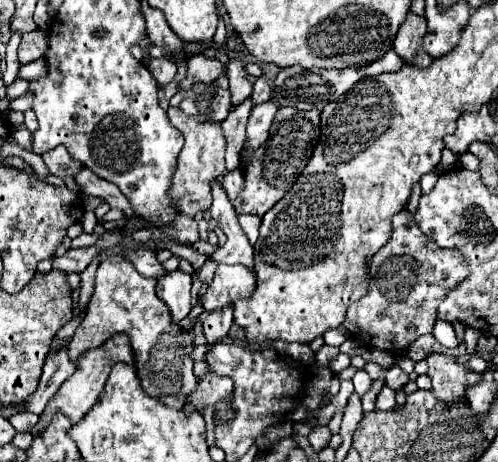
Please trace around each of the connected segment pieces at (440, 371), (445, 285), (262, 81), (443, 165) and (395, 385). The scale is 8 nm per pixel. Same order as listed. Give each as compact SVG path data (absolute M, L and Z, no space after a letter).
M431 354L427 356L429 372L427 376L433 382L433 394L445 402L463 402L467 388L471 384L477 384L481 374L467 372L465 366L455 362L455 356L445 356L445 354Z
M409 210L393 216L391 240L373 256L369 264L371 290L359 302L351 304L343 322L351 338L367 348L387 350L393 356L407 352L409 344L423 334L431 334L437 320L437 308L447 292L467 278L467 260L459 250L447 250L429 240Z
M265 76L257 78L255 86L253 86L253 94L251 94L251 102L253 106L261 104L261 102L267 102L269 100L269 94L271 94L271 88L269 88L269 82Z
M445 148L442 152L441 162L437 166L438 172L446 172L456 166L457 157L449 149Z
M393 366L389 372L387 372L387 378L385 378L385 384L391 388L391 390L401 390L405 384L409 382L409 376L401 370L401 368L397 368L397 366Z

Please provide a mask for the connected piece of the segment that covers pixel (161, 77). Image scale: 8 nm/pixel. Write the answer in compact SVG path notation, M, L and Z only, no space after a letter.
M151 58L147 68L155 76L155 80L163 86L177 76L177 64L173 58Z

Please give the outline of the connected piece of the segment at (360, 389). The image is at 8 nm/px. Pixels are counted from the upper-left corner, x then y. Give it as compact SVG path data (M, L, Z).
M361 369L360 371L357 371L357 373L352 379L352 382L355 392L362 396L370 389L372 379L369 377L369 375L364 369Z

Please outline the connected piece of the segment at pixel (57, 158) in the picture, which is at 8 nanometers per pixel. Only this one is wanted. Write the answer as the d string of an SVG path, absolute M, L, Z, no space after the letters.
M57 146L55 150L45 152L41 158L43 158L45 166L49 168L49 172L59 178L73 178L83 168L77 160L73 160L69 156L69 152L63 146Z

